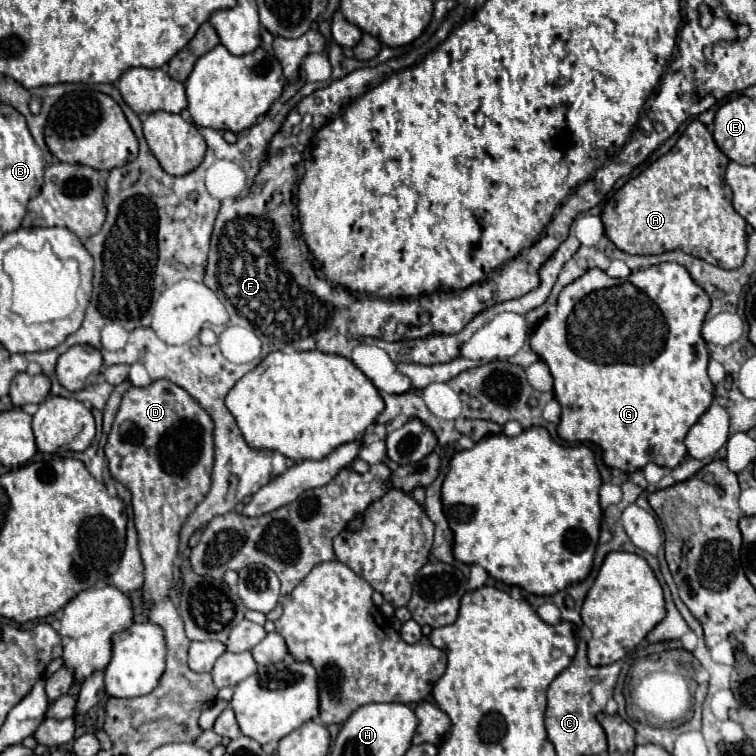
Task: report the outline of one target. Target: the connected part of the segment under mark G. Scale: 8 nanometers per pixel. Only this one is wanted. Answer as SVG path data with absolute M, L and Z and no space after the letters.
M659 263L645 271L641 269L637 273L631 273L627 279L611 279L601 269L589 269L589 271L585 271L585 275L581 275L579 279L569 283L559 295L555 313L541 319L531 335L531 349L539 355L541 361L545 361L549 365L549 371L555 379L553 395L555 395L557 403L561 405L561 421L557 425L559 437L565 441L571 441L571 443L573 441L591 441L591 443L599 445L603 451L603 461L611 469L637 471L637 469L643 469L649 461L657 463L661 467L667 467L667 469L675 469L687 457L687 449L683 445L687 431L697 423L697 419L709 409L709 405L713 401L713 383L707 375L709 351L707 351L707 343L701 337L701 325L709 311L709 305L711 303L709 303L707 293L691 279L687 269L677 263Z

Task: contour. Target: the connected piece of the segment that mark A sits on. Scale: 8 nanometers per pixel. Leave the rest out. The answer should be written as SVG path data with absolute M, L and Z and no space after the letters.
M691 121L669 153L653 161L641 175L629 179L613 195L613 199L607 201L601 213L605 235L621 251L631 255L659 255L663 251L681 249L711 265L719 265L723 269L739 269L747 255L747 247L745 247L747 223L731 205L731 189L725 183L727 163L729 159L715 145L709 129L701 121Z

